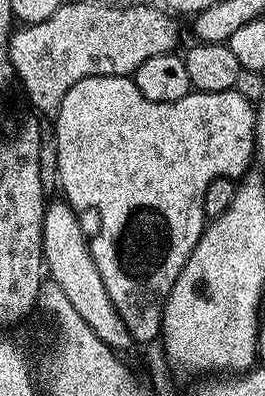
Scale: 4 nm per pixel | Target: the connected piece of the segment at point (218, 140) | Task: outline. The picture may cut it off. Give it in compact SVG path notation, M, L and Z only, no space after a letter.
M91 77L82 79L66 91L66 95L60 104L60 110L54 118L56 131L56 150L58 151L58 163L56 164L56 176L58 189L63 200L67 201L77 214L96 213L96 234L91 234L90 248L94 267L98 267L98 275L102 275L102 283L106 283L106 292L110 295L110 303L122 315L122 323L126 323L126 331L130 331L133 342L157 340L160 337L160 324L164 314L164 304L182 271L186 267L186 259L194 251L202 232L202 195L206 195L206 187L214 183L219 177L239 179L244 176L244 109L246 103L242 95L238 95L236 88L226 91L214 91L213 93L191 92L174 103L154 103L138 91L135 80L132 77Z

